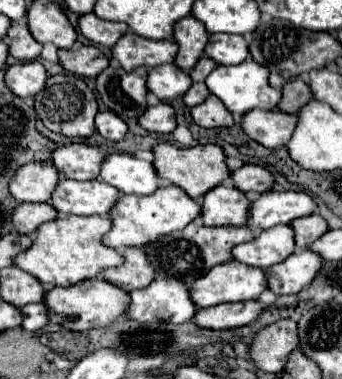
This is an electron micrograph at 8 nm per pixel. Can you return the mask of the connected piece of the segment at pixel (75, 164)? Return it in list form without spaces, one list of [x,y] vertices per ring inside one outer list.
[[[66,144],[52,152],[52,162],[62,176],[72,180],[96,180],[106,152],[90,144]]]

